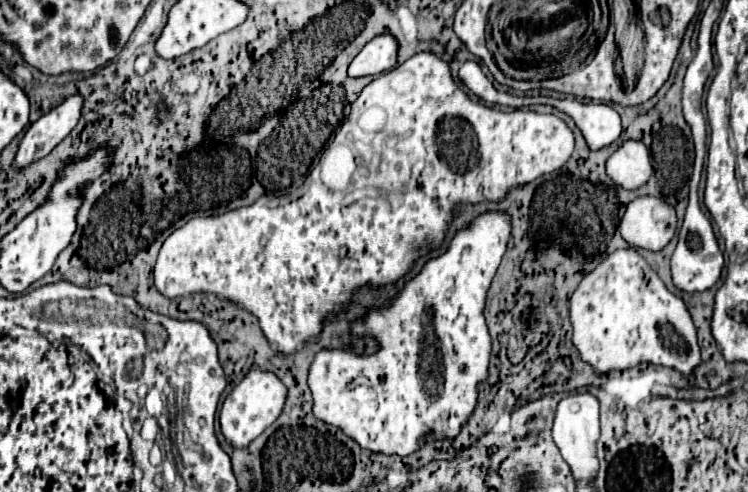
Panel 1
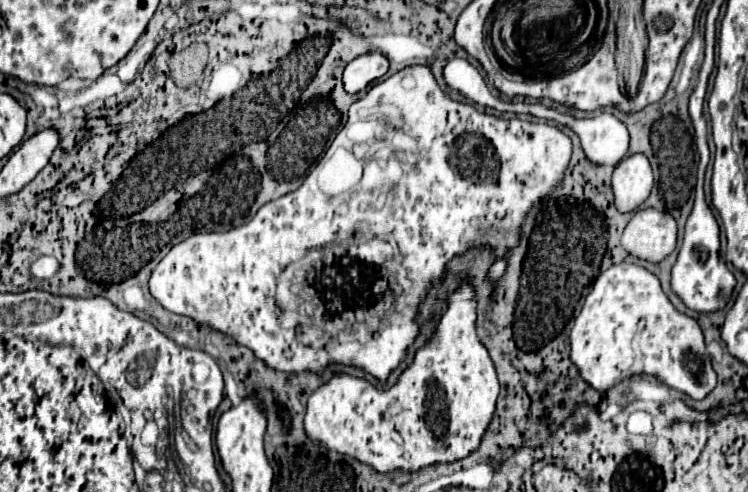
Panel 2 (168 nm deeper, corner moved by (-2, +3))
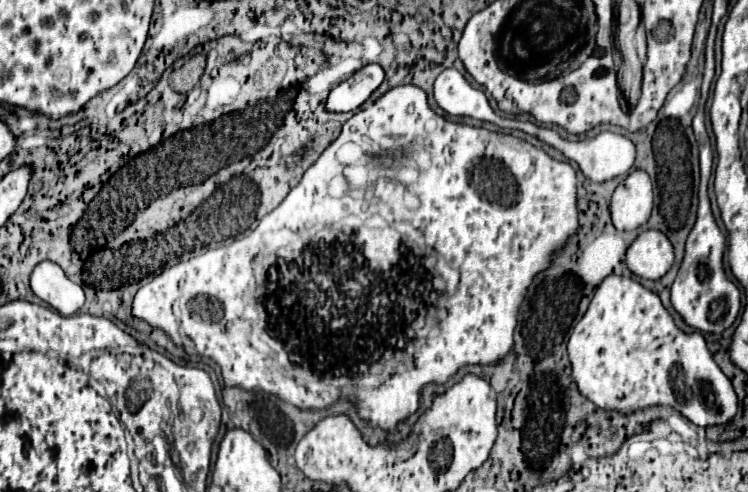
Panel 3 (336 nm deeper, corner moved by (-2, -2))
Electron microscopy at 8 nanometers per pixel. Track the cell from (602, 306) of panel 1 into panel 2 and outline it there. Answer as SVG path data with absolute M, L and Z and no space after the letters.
M618 263L598 275L570 331L570 347L570 359L580 369L582 379L598 391L606 391L614 383L636 373L656 375L662 383L690 395L692 399L704 399L716 385L716 373L706 355L698 321L680 313L662 291L658 277L638 263Z

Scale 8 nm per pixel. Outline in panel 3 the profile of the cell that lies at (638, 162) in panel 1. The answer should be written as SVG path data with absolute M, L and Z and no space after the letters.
M634 170L616 188L610 204L612 222L618 230L636 230L652 212L652 182L644 170Z

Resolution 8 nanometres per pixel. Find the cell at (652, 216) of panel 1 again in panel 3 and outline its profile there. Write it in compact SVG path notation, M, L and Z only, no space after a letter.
M658 230L642 232L626 252L626 264L632 274L644 280L660 280L674 262L670 240Z

